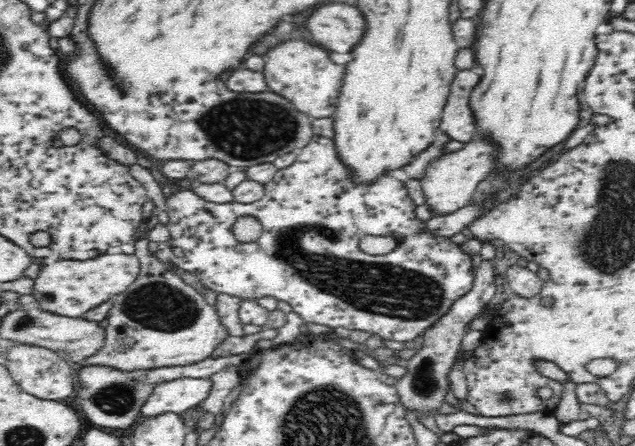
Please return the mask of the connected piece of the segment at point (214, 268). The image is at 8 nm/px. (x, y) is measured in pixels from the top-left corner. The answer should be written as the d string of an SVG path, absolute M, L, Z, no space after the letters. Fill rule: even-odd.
M314 135L312 140L303 149L297 152L296 161L291 166L278 169L277 174L271 182L264 185L265 194L261 200L256 200L251 204L243 204L240 201L231 201L230 203L217 204L201 198L191 189L181 190L176 194L172 194L167 199L167 213L169 213L169 221L166 227L170 232L170 238L164 243L159 243L155 256L168 267L189 272L193 276L197 276L203 283L203 286L215 291L216 293L225 293L237 298L257 299L257 298L275 298L277 301L287 302L292 306L292 310L305 319L307 322L315 324L323 324L332 329L341 326L349 330L364 330L386 340L397 340L397 342L411 342L417 336L421 336L423 332L438 323L443 316L447 316L447 312L451 310L451 306L455 305L463 296L466 296L473 290L475 280L475 262L473 256L463 252L461 245L455 244L451 237L441 236L435 231L431 231L427 221L417 217L417 204L413 202L413 198L409 196L409 190L405 188L403 178L392 170L385 171L382 175L375 177L372 181L363 183L361 180L355 180L355 172L343 162L339 157L336 143L332 138ZM243 216L253 216L259 220L262 226L261 236L259 240L253 242L241 242L233 236L233 226L239 218ZM361 234L367 235L391 235L397 241L397 248L392 253L383 254L383 256L370 256L365 254L358 246Z

